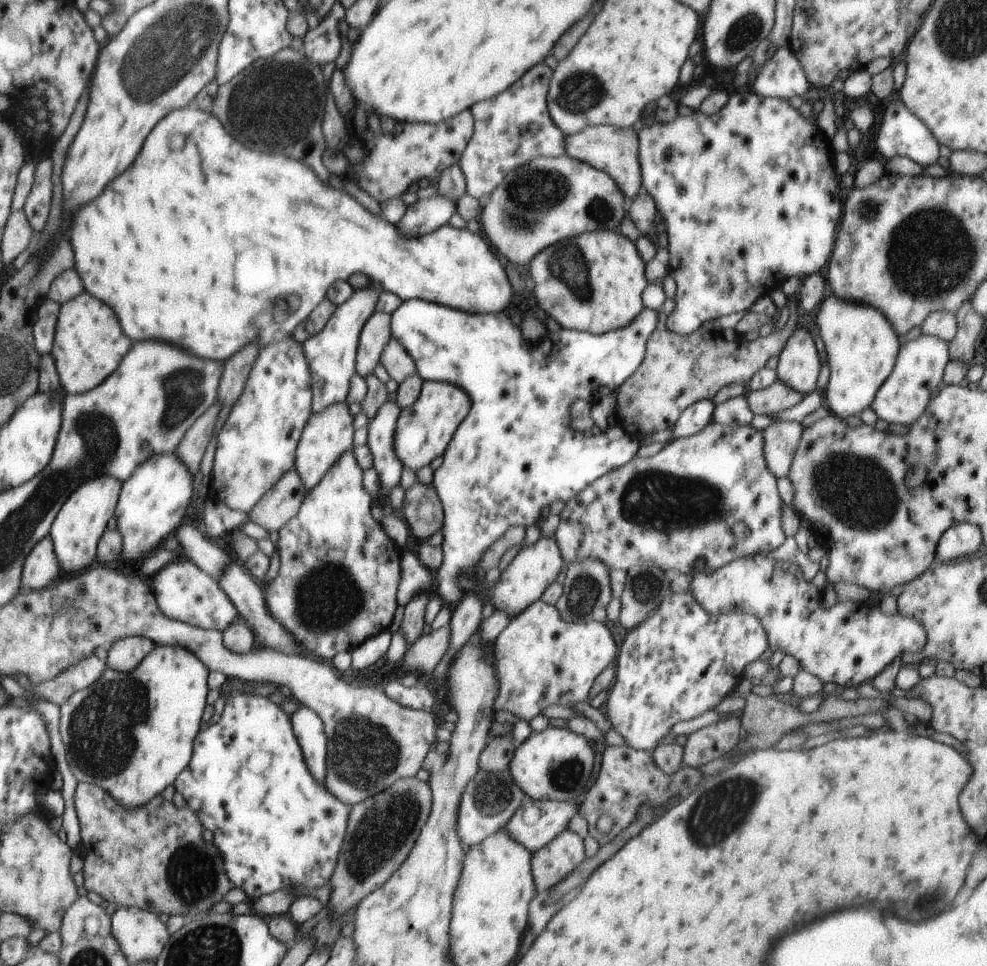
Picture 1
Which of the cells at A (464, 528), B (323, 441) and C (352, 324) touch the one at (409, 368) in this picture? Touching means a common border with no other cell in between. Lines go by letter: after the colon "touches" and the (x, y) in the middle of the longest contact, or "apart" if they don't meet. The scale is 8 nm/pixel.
A: touches (407, 352)
B: apart
C: apart

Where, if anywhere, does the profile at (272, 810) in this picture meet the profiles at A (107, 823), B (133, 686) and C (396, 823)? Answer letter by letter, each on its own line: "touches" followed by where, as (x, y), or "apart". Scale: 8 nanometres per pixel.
A: touches (223, 863)
B: touches (189, 759)
C: touches (341, 845)

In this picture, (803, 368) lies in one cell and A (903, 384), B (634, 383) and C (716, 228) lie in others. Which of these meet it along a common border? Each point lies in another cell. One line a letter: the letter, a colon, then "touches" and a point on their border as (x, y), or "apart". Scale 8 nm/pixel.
A: apart
B: touches (787, 339)
C: apart

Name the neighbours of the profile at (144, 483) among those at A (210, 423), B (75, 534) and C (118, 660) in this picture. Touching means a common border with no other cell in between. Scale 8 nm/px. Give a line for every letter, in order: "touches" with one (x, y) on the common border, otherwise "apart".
A: touches (184, 463)
B: touches (120, 491)
C: apart

